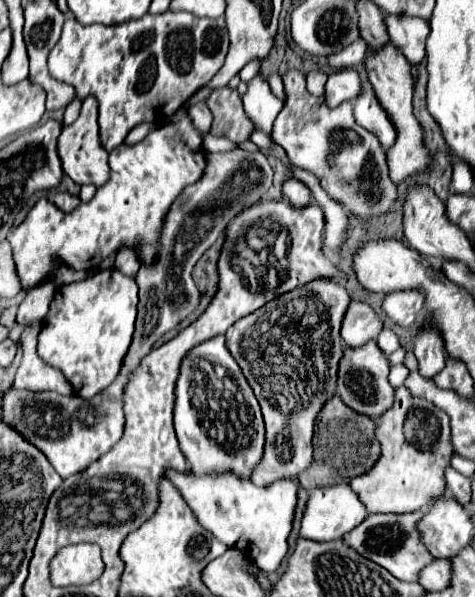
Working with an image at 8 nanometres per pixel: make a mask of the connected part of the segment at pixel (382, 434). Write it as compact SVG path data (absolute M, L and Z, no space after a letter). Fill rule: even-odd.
M405 386L395 390L395 404L381 416L375 416L375 436L381 444L379 460L367 474L349 480L351 490L359 496L369 514L401 514L413 510L427 510L431 500L443 494L443 470L451 456L451 428L445 412L437 410L425 400L413 398ZM419 410L431 418L407 418L409 412Z

